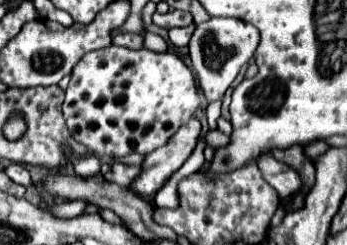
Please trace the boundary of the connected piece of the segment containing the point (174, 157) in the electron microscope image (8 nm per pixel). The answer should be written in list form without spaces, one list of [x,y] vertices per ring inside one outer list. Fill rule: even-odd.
[[[192,117],[190,123],[182,125],[176,131],[176,135],[170,137],[166,145],[148,153],[142,163],[144,171],[132,185],[134,193],[138,195],[156,193],[170,179],[170,175],[176,173],[184,165],[184,161],[190,157],[190,153],[194,151],[200,139],[200,133],[202,133],[202,125],[198,117]]]

